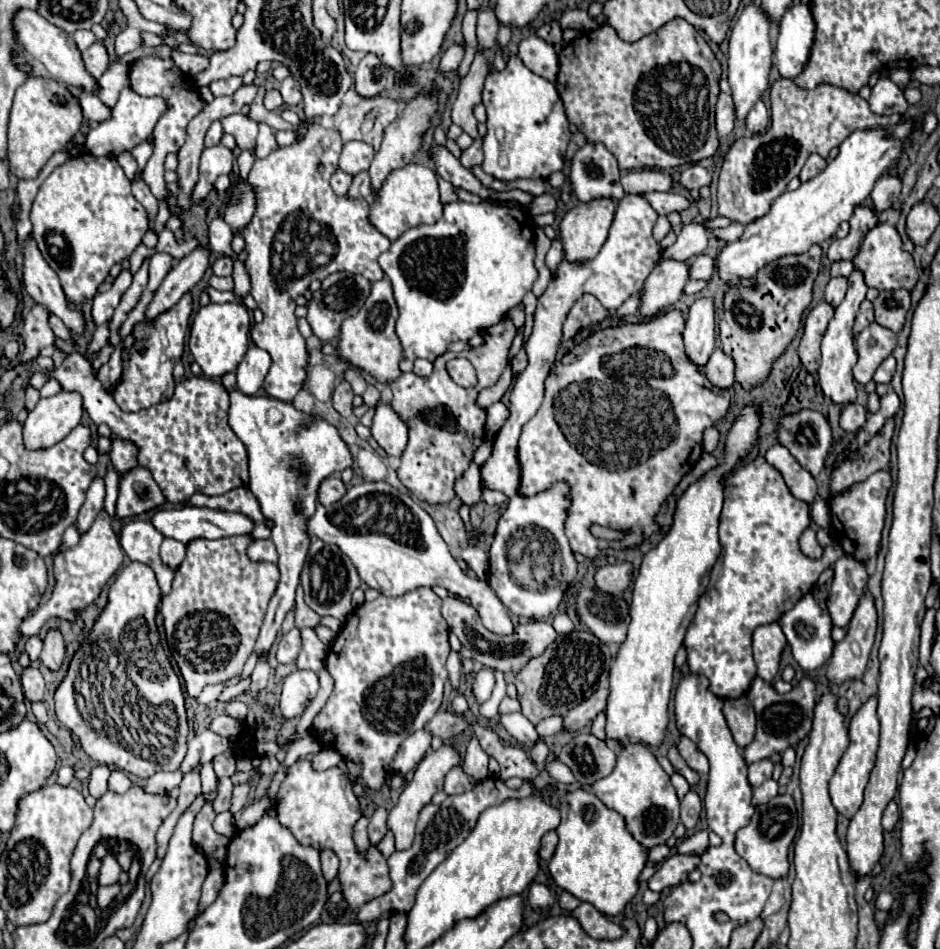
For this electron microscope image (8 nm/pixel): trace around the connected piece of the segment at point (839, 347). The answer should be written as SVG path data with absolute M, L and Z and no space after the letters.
M852 271L852 275L848 277L848 293L846 299L836 307L836 313L832 317L832 321L828 323L828 329L824 333L822 339L822 363L818 369L818 385L822 389L822 393L836 405L848 405L856 401L856 387L854 387L854 377L852 377L852 369L858 361L858 351L854 345L854 333L852 333L852 325L854 325L854 317L856 311L860 307L860 303L866 299L866 283L860 271Z

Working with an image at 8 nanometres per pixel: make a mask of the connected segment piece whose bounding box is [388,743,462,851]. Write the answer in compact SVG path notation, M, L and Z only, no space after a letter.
M444 743L440 749L436 751L428 751L426 757L420 761L418 769L414 771L412 779L408 781L408 785L404 787L398 803L394 805L394 809L390 811L390 817L388 817L388 829L394 833L394 839L396 839L396 849L402 851L402 849L408 849L412 845L412 839L414 839L414 829L416 829L416 821L418 821L418 815L420 811L432 801L432 795L442 789L442 779L444 775L458 767L462 763L462 757L460 757L460 751L456 745L452 743Z

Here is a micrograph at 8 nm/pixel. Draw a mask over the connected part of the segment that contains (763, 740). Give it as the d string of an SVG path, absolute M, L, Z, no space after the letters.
M756 677L752 681L746 697L750 699L750 703L756 711L756 735L754 735L752 743L742 749L744 761L748 765L762 761L766 757L772 757L774 753L784 753L788 747L794 747L802 737L806 737L810 733L812 711L814 711L814 703L816 703L816 687L814 687L814 681L810 681L808 677L804 677L790 693L784 693L784 695L780 695L772 687L772 683Z

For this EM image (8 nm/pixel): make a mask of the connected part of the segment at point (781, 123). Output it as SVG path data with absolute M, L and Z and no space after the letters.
M780 79L770 87L772 125L766 133L750 139L736 139L724 157L718 181L718 215L748 225L764 217L774 199L786 191L792 177L798 177L802 165L812 153L828 157L832 147L852 131L868 131L868 127L896 127L902 115L874 115L860 95L844 91L828 83L816 89L800 89L792 79Z

